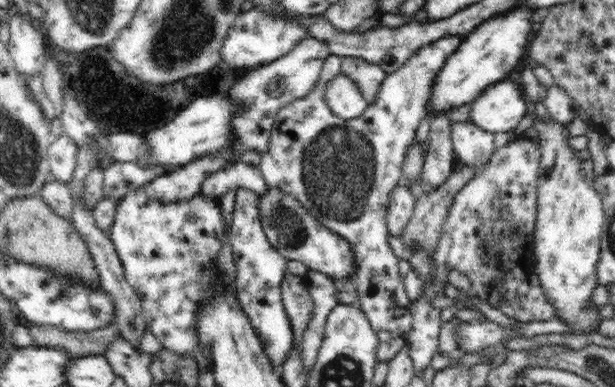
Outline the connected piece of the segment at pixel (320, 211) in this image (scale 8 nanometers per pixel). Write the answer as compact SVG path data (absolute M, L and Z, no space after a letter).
M443 37L439 41L433 41L419 49L397 72L389 74L379 89L379 94L374 105L368 105L361 117L355 119L341 119L327 106L325 91L328 81L336 73L341 73L342 58L337 55L329 55L325 59L315 87L303 98L298 98L284 107L279 108L275 123L271 128L269 149L261 154L261 163L258 169L265 178L268 187L275 187L283 193L287 193L305 208L311 211L313 217L329 228L337 235L344 237L350 244L356 261L354 274L347 279L347 289L357 289L358 301L355 306L365 314L364 320L368 320L371 330L378 336L377 362L391 361L408 343L408 333L411 331L412 314L409 312L409 297L403 286L404 278L399 274L398 258L387 242L390 235L386 213L389 205L391 191L402 184L403 163L406 159L409 145L413 143L415 131L419 127L419 121L426 113L429 95L437 73L445 65L449 55L452 55L462 43L461 37Z

